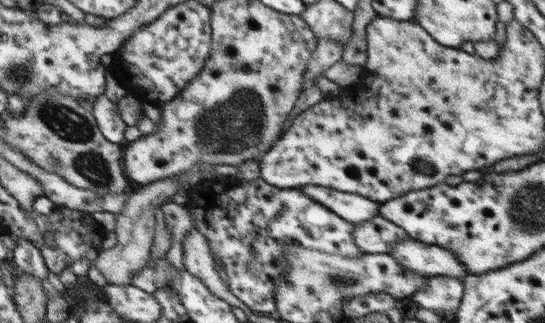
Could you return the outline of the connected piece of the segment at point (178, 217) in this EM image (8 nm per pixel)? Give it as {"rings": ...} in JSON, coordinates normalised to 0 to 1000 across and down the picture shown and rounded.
{"rings":[[[314,619],[295,635],[306,709],[314,721],[314,771],[306,780],[306,808],[321,839],[339,839],[336,740],[347,715],[358,709],[358,687],[347,663],[341,635],[325,632]]]}

